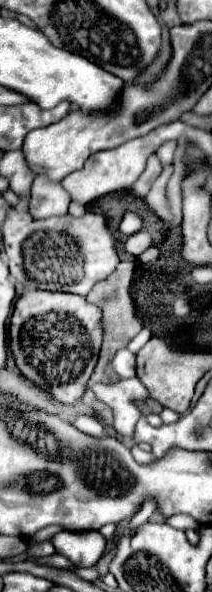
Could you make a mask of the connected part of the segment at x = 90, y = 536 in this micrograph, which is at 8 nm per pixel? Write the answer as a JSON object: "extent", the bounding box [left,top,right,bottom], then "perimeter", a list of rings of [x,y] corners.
{"extent":[50,531,106,567],"perimeter":[[[60,531],[50,541],[56,547],[56,553],[68,557],[74,565],[84,567],[94,567],[106,549],[106,539],[98,531]]]}

